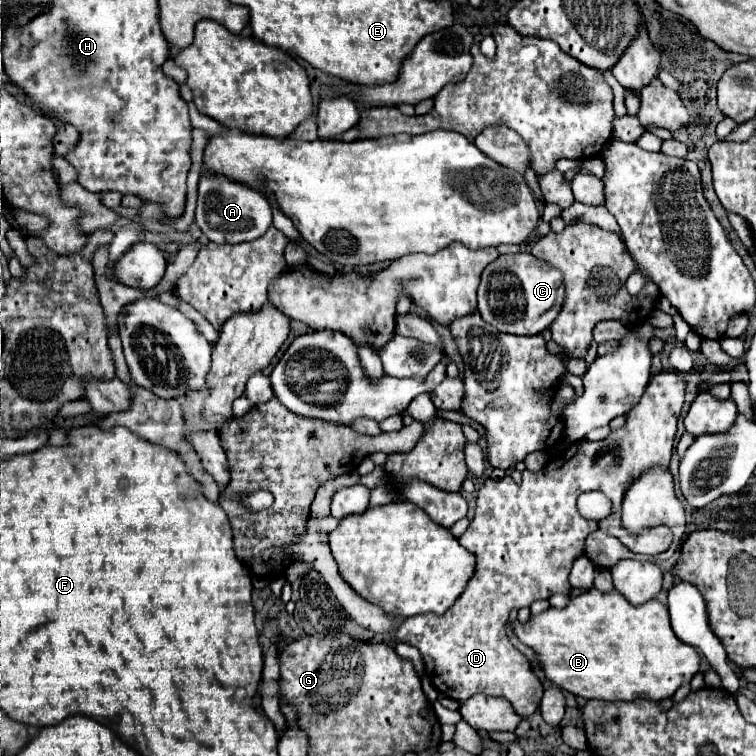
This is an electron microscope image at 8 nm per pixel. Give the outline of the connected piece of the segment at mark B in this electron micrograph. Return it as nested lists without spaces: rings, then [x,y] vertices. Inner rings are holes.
[[[596,587],[574,595],[566,607],[550,607],[540,615],[530,615],[526,623],[514,619],[518,639],[530,647],[548,681],[560,689],[602,701],[632,701],[636,697],[662,701],[676,693],[680,685],[690,683],[692,675],[700,669],[700,657],[694,647],[682,643],[668,621],[668,609],[658,599],[650,599],[638,607],[630,605],[616,589],[602,593]]]

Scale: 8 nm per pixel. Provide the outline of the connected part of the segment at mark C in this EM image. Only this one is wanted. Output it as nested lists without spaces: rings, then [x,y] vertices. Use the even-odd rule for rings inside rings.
[[[508,253],[492,261],[478,287],[478,311],[486,323],[502,333],[538,335],[560,313],[564,303],[564,275],[530,253]]]

